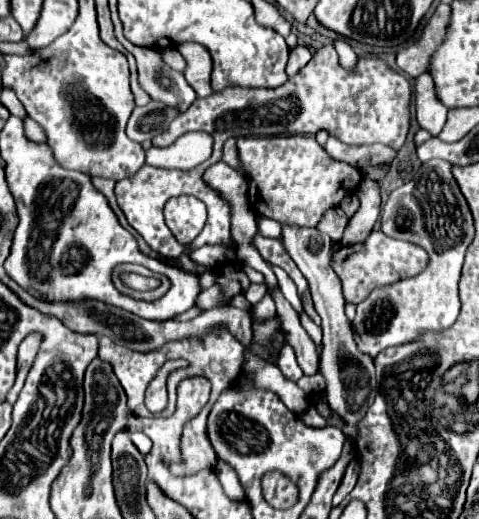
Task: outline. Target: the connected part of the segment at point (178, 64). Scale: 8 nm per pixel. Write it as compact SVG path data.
M175 47L163 49L163 61L165 61L165 65L169 65L175 71L183 71L185 69L185 59L179 55L179 51Z

